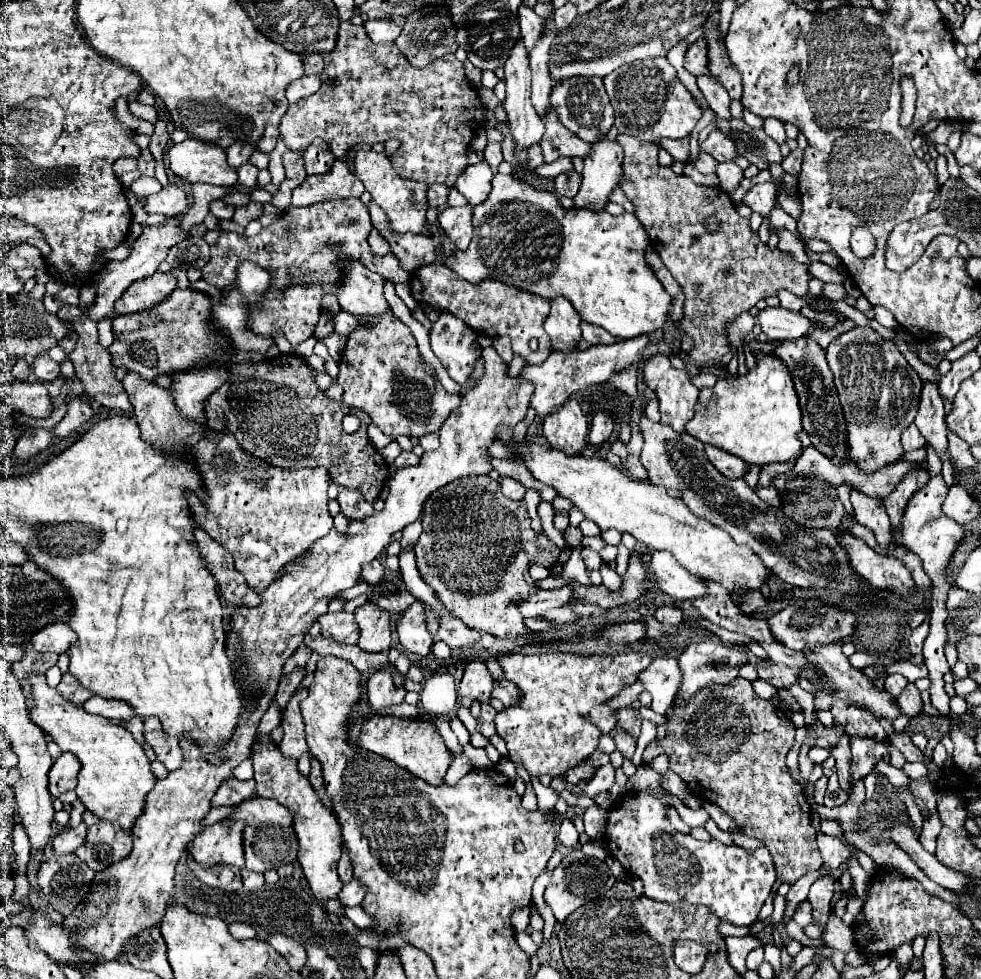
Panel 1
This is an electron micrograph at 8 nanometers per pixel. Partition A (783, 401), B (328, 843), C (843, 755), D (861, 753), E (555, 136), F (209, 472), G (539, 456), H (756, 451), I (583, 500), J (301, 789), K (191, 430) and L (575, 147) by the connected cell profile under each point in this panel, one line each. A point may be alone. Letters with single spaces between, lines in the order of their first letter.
A H
B J
C
D
E L
F K
G I

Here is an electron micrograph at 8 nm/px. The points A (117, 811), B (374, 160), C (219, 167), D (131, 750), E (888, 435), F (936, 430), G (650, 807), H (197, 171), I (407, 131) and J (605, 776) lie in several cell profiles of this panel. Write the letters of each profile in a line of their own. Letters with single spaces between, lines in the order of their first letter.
A D
B
C H
E
F
G
I
J

